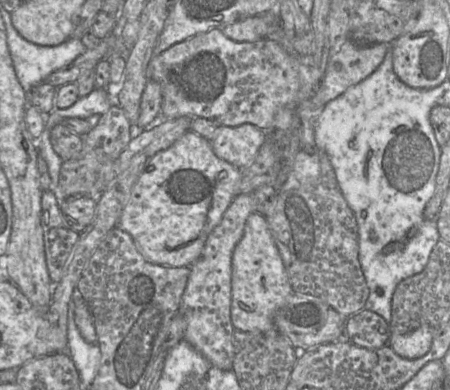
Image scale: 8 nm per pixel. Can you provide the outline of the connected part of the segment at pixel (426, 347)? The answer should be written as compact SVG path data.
M424 325L407 334L392 334L387 345L402 358L418 359L429 352L434 330L434 327Z

